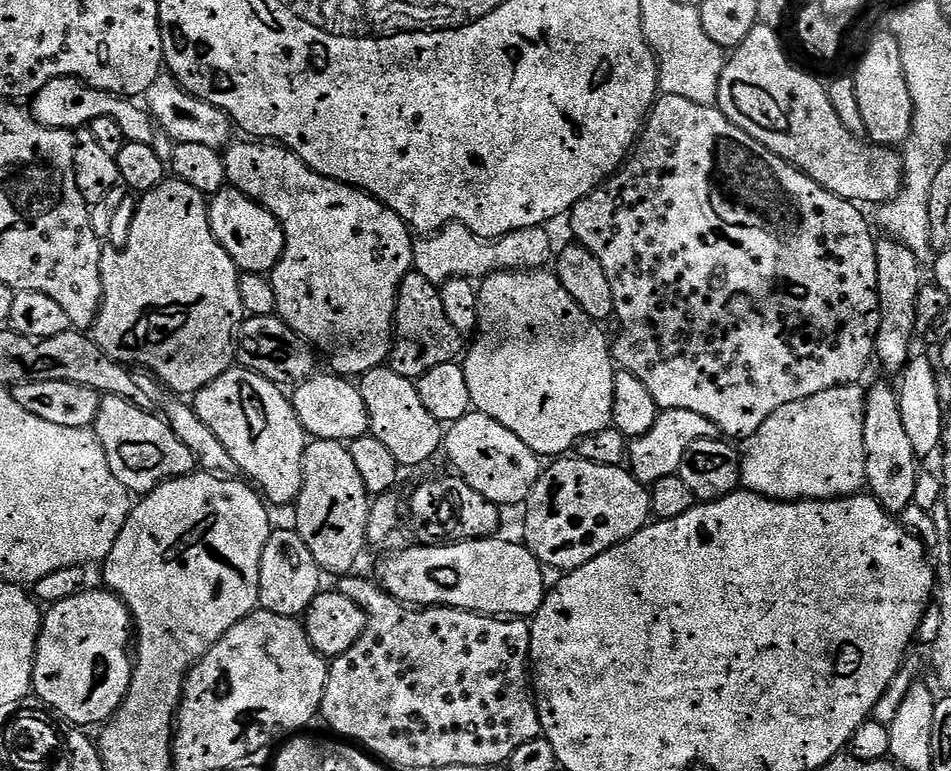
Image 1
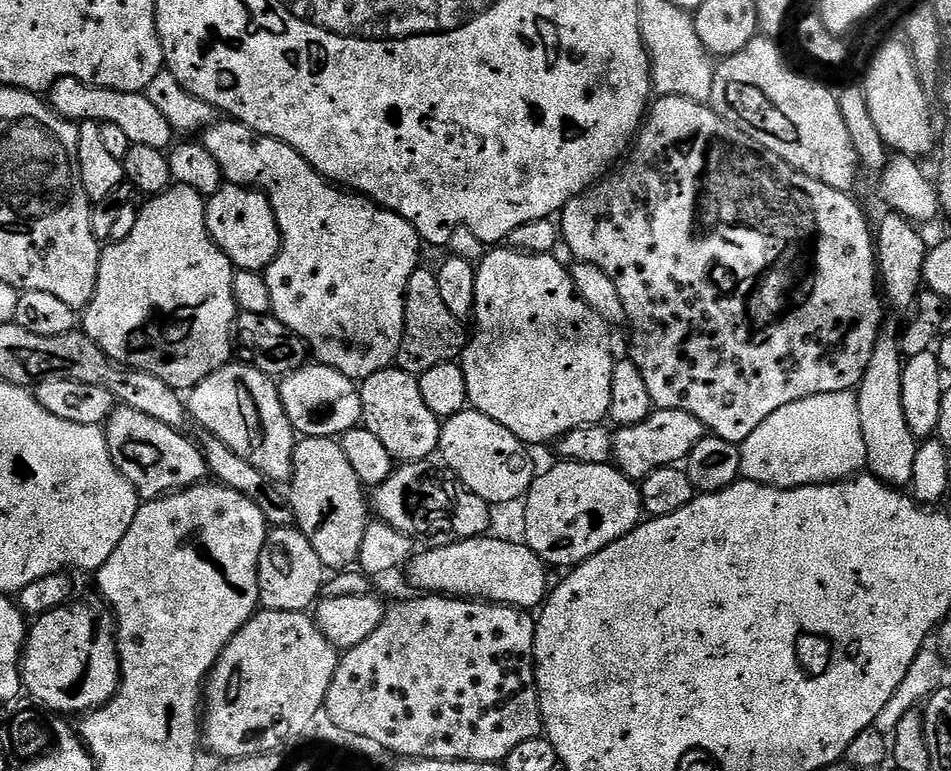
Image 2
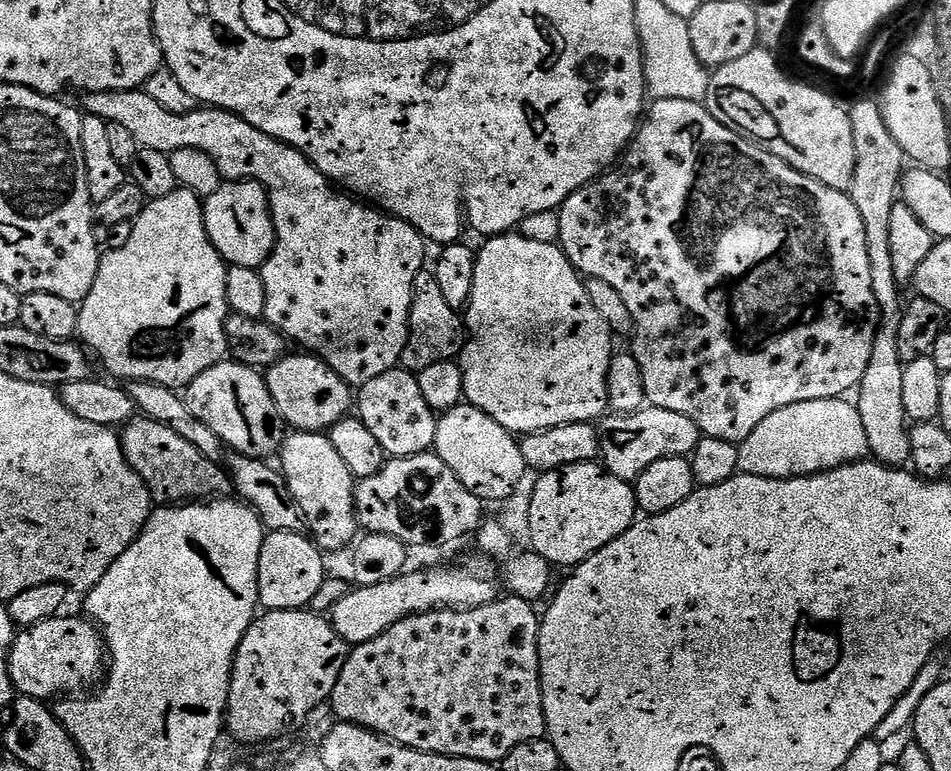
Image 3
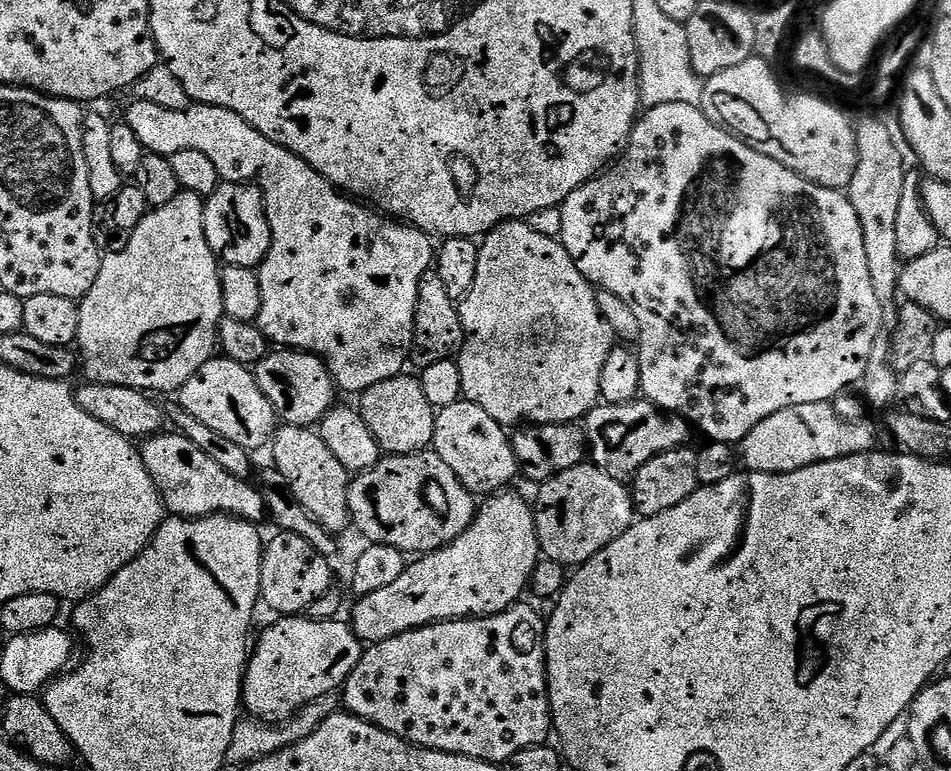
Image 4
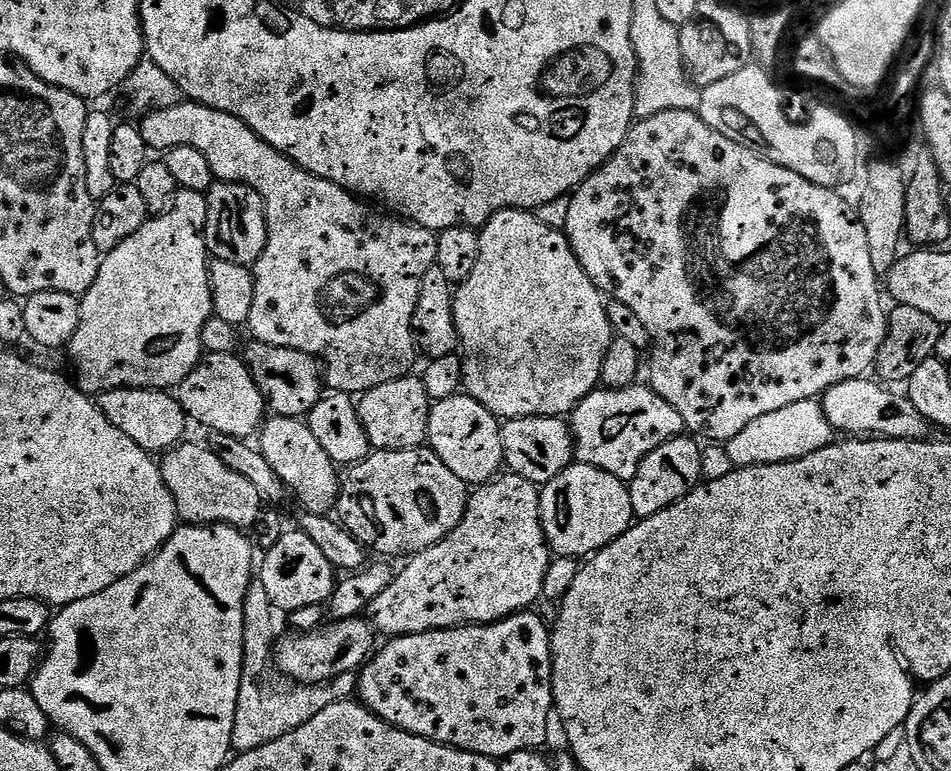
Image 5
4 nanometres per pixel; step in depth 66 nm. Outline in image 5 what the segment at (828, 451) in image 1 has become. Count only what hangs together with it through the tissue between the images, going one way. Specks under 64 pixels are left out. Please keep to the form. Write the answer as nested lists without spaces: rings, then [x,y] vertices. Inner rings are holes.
[[[815,399],[782,406],[782,410],[774,410],[774,414],[762,414],[762,418],[750,422],[746,430],[727,440],[726,447],[735,467],[749,468],[755,464],[785,464],[797,460],[806,454],[814,454],[814,450],[822,450],[833,440],[834,429],[827,420],[821,401]]]

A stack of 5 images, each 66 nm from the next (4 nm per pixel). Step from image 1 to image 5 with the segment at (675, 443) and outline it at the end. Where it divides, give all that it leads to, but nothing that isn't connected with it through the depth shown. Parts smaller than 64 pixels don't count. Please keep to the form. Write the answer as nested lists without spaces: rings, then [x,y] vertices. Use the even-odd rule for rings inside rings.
[[[643,383],[631,384],[628,388],[606,388],[597,387],[595,392],[591,392],[577,408],[570,413],[570,427],[572,438],[576,442],[575,459],[581,464],[589,464],[598,470],[606,470],[606,474],[614,474],[614,478],[630,482],[634,474],[638,474],[638,466],[658,446],[670,442],[676,436],[685,435],[686,429],[682,414],[666,402],[651,386],[642,386]]]

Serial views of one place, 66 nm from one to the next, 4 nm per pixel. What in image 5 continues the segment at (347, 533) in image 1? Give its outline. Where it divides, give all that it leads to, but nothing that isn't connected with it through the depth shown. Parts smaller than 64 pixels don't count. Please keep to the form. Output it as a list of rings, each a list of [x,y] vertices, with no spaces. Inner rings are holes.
[[[277,415],[265,419],[258,433],[258,447],[266,462],[274,466],[274,474],[282,478],[285,489],[300,499],[304,512],[327,516],[337,507],[342,483],[341,473],[336,473],[339,472],[338,466],[332,461],[330,454],[322,450],[318,438],[310,434],[303,419]]]

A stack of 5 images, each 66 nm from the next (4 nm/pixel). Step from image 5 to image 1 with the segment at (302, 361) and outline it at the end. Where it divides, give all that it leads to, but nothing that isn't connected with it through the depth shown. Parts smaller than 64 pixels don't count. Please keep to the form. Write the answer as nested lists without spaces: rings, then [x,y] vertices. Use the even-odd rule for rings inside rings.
[[[327,374],[328,376],[313,375],[303,381],[300,388],[295,393],[291,393],[290,399],[296,407],[300,421],[307,429],[309,437],[318,440],[338,440],[341,442],[351,442],[369,435],[370,419],[368,406],[364,401],[363,391],[356,388],[351,379]]]

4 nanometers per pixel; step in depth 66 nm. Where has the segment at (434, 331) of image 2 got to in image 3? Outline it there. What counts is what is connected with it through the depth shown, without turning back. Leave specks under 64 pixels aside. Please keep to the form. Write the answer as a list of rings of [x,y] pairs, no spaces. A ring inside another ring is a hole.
[[[421,270],[418,278],[414,278],[412,287],[412,316],[408,320],[408,341],[400,364],[409,372],[418,374],[426,370],[426,366],[434,366],[438,362],[456,360],[464,351],[466,324],[461,313],[446,303],[446,298],[438,286],[435,271]]]

